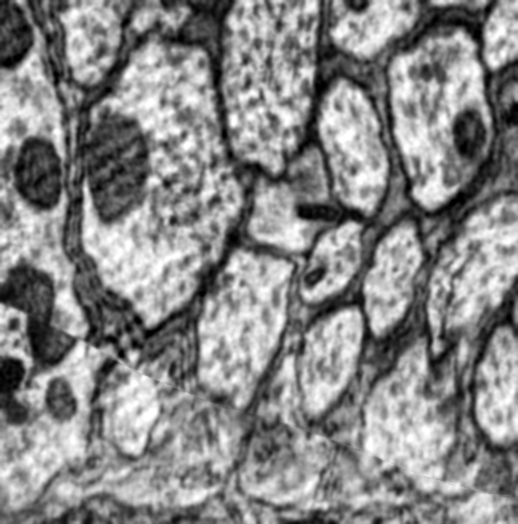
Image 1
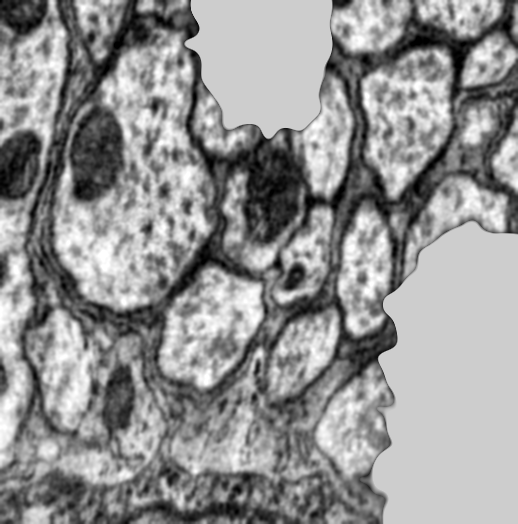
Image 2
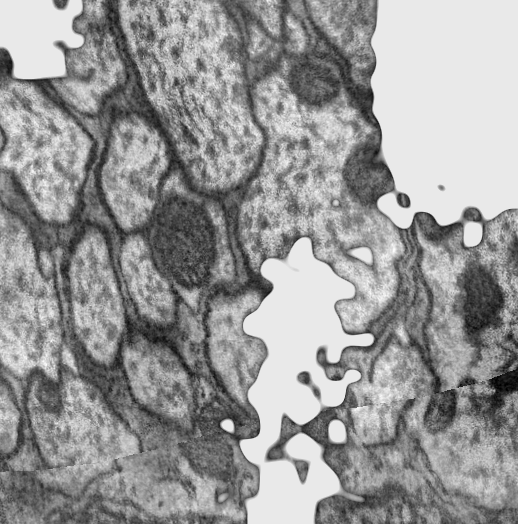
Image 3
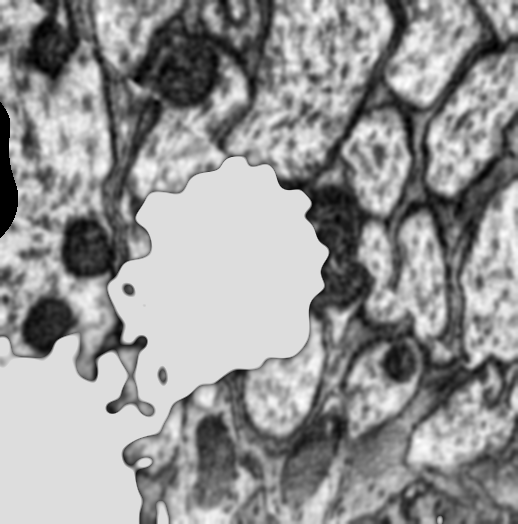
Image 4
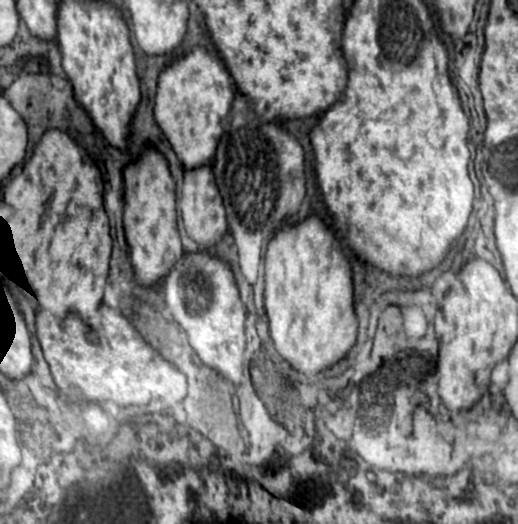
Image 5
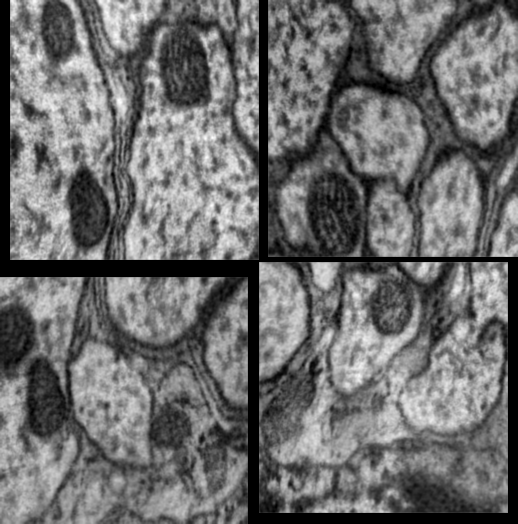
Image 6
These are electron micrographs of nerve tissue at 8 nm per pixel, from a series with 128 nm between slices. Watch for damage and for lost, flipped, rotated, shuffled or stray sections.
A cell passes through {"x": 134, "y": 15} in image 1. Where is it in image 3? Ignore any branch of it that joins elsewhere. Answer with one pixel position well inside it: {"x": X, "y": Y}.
{"x": 295, "y": 39}

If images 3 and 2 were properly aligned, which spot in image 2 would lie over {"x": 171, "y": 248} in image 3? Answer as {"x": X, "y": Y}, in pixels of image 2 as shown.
{"x": 284, "y": 211}

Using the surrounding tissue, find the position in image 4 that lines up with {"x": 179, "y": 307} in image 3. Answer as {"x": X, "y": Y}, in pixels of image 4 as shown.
{"x": 352, "y": 325}

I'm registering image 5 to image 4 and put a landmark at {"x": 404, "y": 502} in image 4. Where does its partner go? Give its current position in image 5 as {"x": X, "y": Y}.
{"x": 167, "y": 436}

